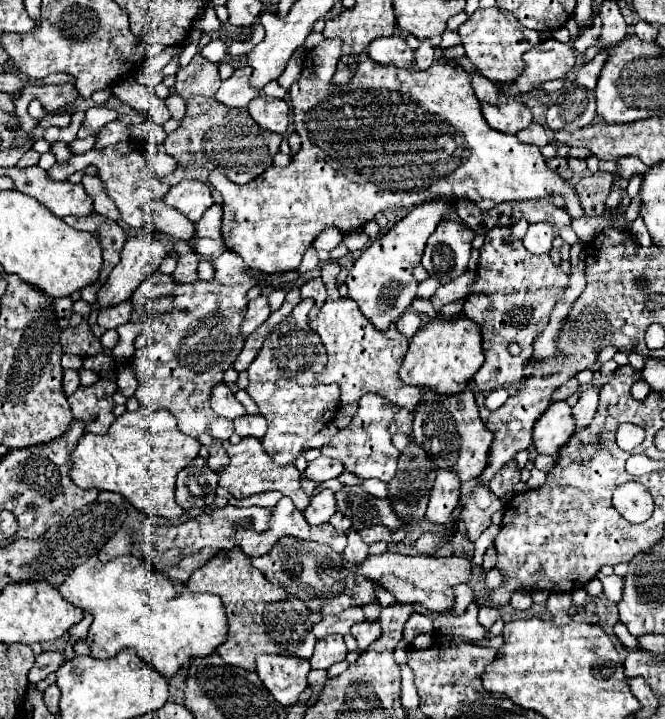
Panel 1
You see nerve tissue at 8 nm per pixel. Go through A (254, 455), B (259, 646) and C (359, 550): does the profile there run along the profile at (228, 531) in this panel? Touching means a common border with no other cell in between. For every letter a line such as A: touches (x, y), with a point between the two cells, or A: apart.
A: touches (293, 503)
B: touches (216, 554)
C: touches (346, 543)

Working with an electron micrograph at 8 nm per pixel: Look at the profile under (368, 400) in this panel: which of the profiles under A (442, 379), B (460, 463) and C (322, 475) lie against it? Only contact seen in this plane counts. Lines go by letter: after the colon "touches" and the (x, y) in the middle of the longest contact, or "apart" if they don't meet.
A: apart
B: touches (411, 424)
C: touches (336, 458)

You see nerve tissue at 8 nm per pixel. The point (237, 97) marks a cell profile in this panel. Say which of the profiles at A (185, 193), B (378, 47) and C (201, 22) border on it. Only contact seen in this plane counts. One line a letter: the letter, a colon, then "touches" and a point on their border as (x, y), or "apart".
A: apart
B: apart
C: apart

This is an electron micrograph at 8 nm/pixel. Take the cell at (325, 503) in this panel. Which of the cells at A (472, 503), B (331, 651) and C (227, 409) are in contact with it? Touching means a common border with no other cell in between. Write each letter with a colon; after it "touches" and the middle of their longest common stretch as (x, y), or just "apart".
A: apart
B: apart
C: apart

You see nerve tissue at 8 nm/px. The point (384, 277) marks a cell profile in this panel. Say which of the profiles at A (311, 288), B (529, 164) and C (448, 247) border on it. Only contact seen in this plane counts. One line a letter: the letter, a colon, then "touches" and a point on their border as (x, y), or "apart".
A: apart
B: touches (426, 201)
C: touches (430, 235)

